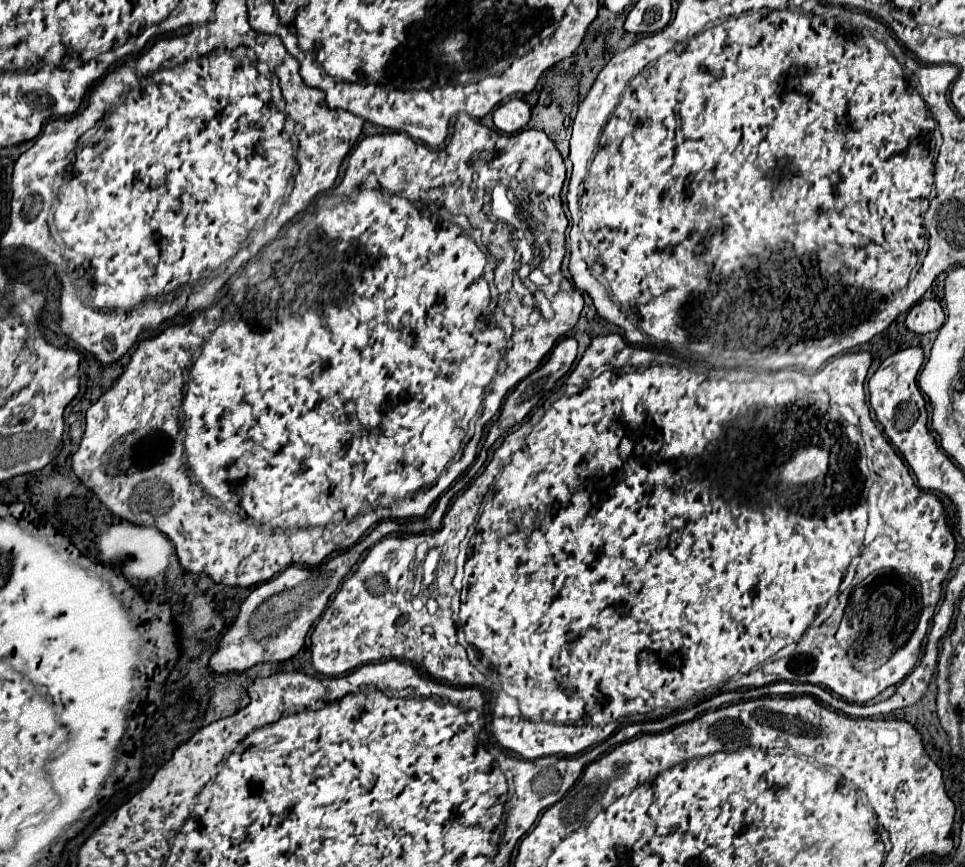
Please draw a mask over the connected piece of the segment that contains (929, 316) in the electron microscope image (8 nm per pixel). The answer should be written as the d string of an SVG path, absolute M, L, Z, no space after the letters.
M921 299L907 311L905 325L909 331L921 335L921 333L937 331L943 325L943 321L945 315L941 303L937 299Z

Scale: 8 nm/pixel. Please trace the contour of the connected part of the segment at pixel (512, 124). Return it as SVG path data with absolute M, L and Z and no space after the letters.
M509 99L495 107L493 111L493 123L503 133L515 133L527 125L531 117L531 109L521 99Z

